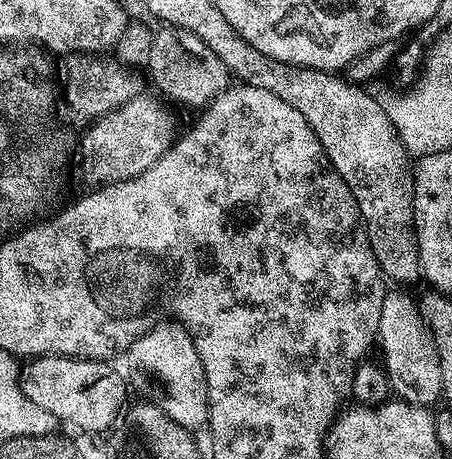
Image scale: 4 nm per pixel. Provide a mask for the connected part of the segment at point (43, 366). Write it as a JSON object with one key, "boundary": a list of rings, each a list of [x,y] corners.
{"boundary":[[[40,356],[32,359],[28,364],[31,365],[28,368],[26,365],[21,372],[23,393],[33,402],[37,402],[37,406],[41,406],[41,410],[49,410],[53,413],[56,421],[63,423],[64,420],[65,423],[72,424],[79,432],[106,433],[107,427],[118,416],[120,419],[121,413],[128,403],[127,384],[117,369],[110,368],[112,365],[108,361],[74,360],[71,356]]]}

